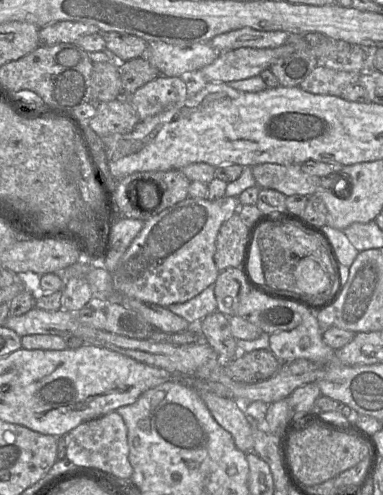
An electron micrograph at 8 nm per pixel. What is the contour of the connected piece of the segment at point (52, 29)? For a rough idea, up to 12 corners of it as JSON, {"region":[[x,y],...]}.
{"region":[[59,21],[40,28],[40,45],[102,34],[95,25]]}

